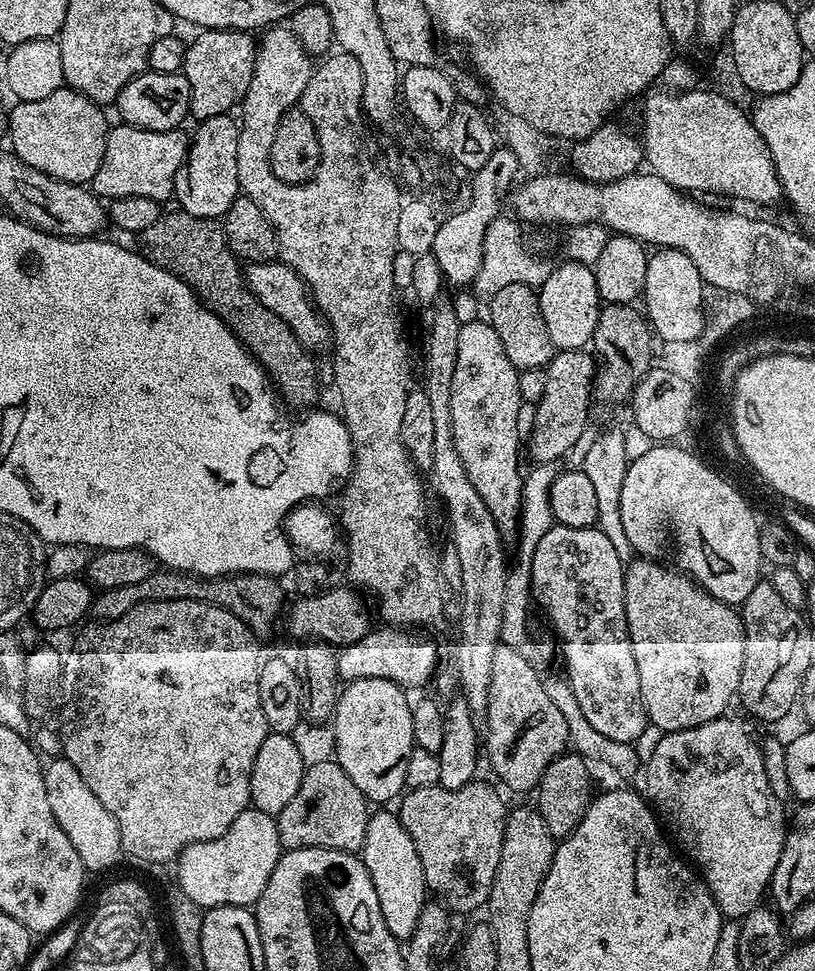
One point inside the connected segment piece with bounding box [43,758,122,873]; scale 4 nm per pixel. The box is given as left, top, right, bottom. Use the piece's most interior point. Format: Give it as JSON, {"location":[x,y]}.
{"location":[91,828]}

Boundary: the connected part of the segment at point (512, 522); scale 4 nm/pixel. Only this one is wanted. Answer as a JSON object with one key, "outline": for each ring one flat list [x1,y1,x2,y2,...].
{"outline":[[472,320,461,323,458,334,458,362,454,366,454,382,450,390,450,422,452,437,458,450,458,458,462,458,462,466,466,466,466,478,470,478,470,486,478,490,478,498,486,502,486,510,494,518,501,537,515,537,520,526,520,503,522,502,522,486,524,478,520,468,520,452,522,456,522,437,518,434,518,406,522,403,518,394,518,378,520,372,506,358,506,350,502,350,502,338,492,328,491,323]]}

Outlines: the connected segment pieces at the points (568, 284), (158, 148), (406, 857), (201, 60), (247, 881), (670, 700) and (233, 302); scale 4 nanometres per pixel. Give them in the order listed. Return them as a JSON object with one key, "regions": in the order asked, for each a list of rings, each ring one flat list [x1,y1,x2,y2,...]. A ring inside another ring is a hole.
{"regions":[[[569,259,549,271,548,277,538,287,542,318,546,318,546,330,550,330,550,342,556,350,584,350,592,343,592,335,598,326,598,314,602,301,598,294,596,273,589,265]],[[123,122,109,127,106,138,106,154,102,154,102,166,90,182,97,196,111,202,118,198,150,198,161,202,171,201,176,191,176,175,188,156,190,143,180,128,170,130,142,130]],[[376,810,369,815,366,838,358,855,370,874,370,882,374,882,374,894,378,894,378,906,390,934,398,941,407,942,420,925,420,915,429,895,428,883,422,870,422,858,418,858,418,850,414,850,414,838,406,834,406,826,402,826,395,811,384,811,388,810]],[[210,28,199,33,193,44,184,50,182,69,186,82,190,82,190,112,197,121,231,113,244,99,254,74,257,41,248,30]],[[249,806,242,810,242,814,238,814,238,818,234,818,226,834,206,842,194,842,181,850,174,864,176,867,175,883,186,894,186,898,190,898,190,902,194,902,202,910,218,906,247,908,255,905,262,890,266,890,266,882,270,882,270,874,274,874,274,866,280,861,281,855,276,817]],[[647,558,633,559,624,570,624,601,630,646,638,666,648,723,661,733,677,732,721,719,737,699,744,657,744,622,733,605,723,604,685,573]],[[183,210,175,211,165,211,150,230,139,233,138,240,144,243,143,255,162,270,182,278,182,282,195,290,200,301,231,328,252,357,264,367,285,405,300,408,296,410,311,409,320,396,313,353,298,342,294,330,290,330,274,310,266,310,249,290,244,283,241,261,230,250,223,227,217,221,198,218]]]}

